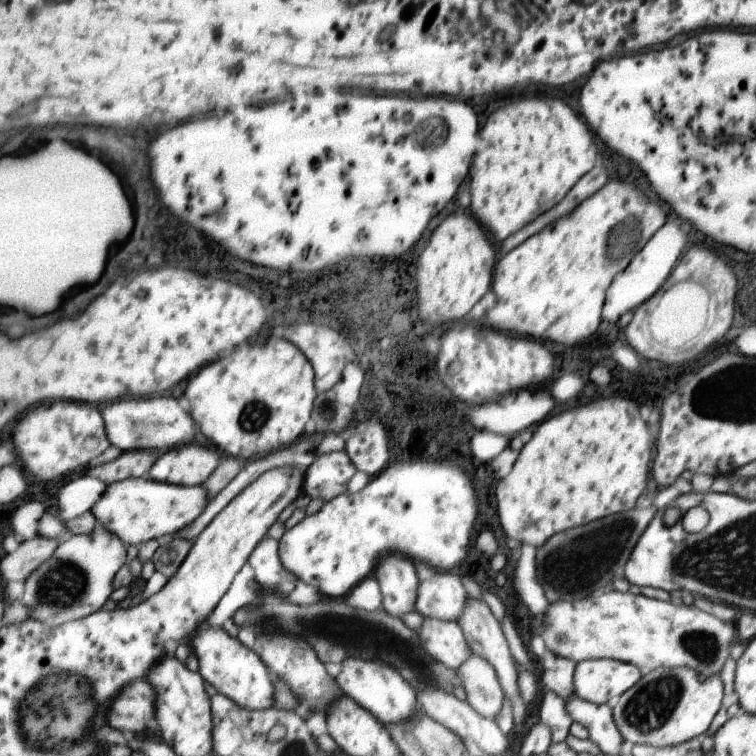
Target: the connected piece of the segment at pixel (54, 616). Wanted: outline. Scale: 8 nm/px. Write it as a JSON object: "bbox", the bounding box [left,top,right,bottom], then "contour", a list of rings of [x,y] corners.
{"bbox":[21,523,127,627],"contour":[[[98,523],[93,534],[76,534],[61,541],[57,552],[26,580],[21,601],[33,608],[35,620],[52,627],[87,618],[107,604],[117,574],[127,564],[127,545]]]}

